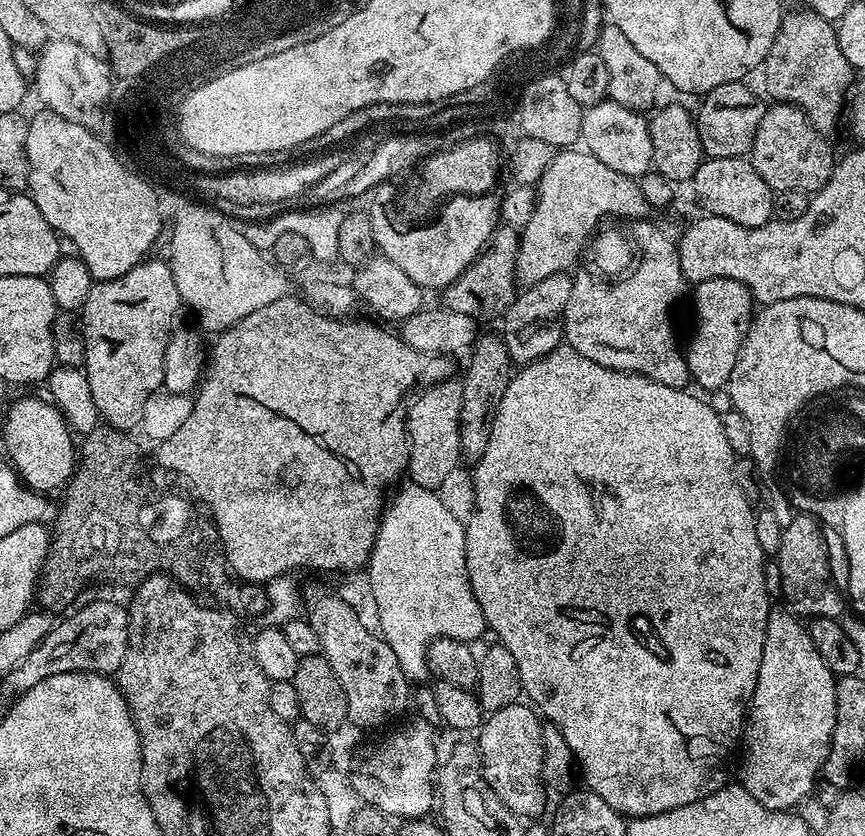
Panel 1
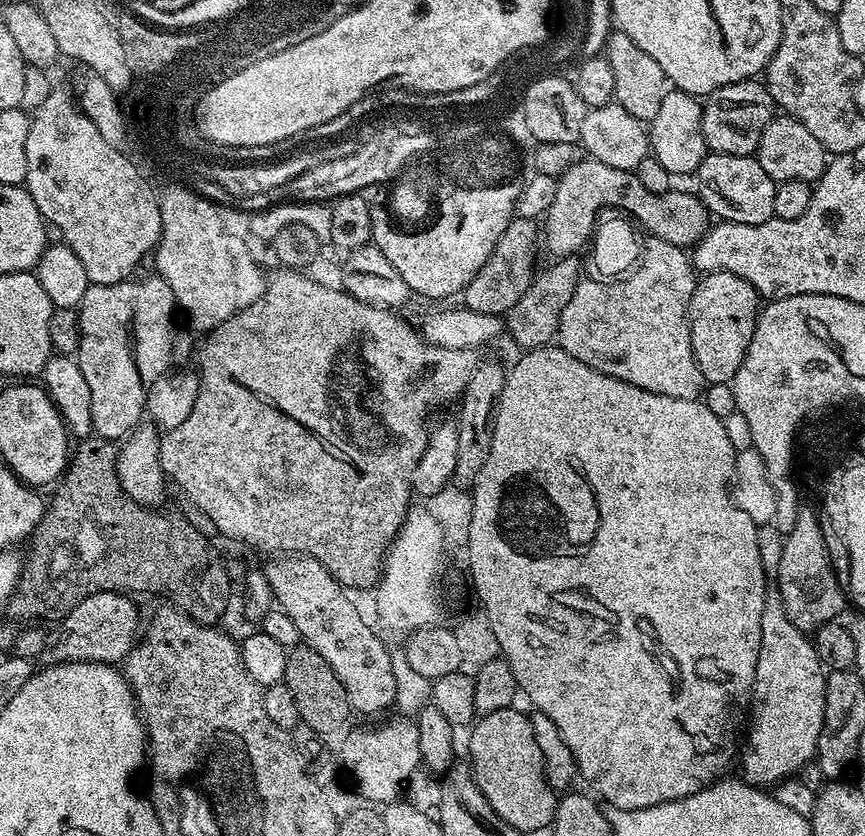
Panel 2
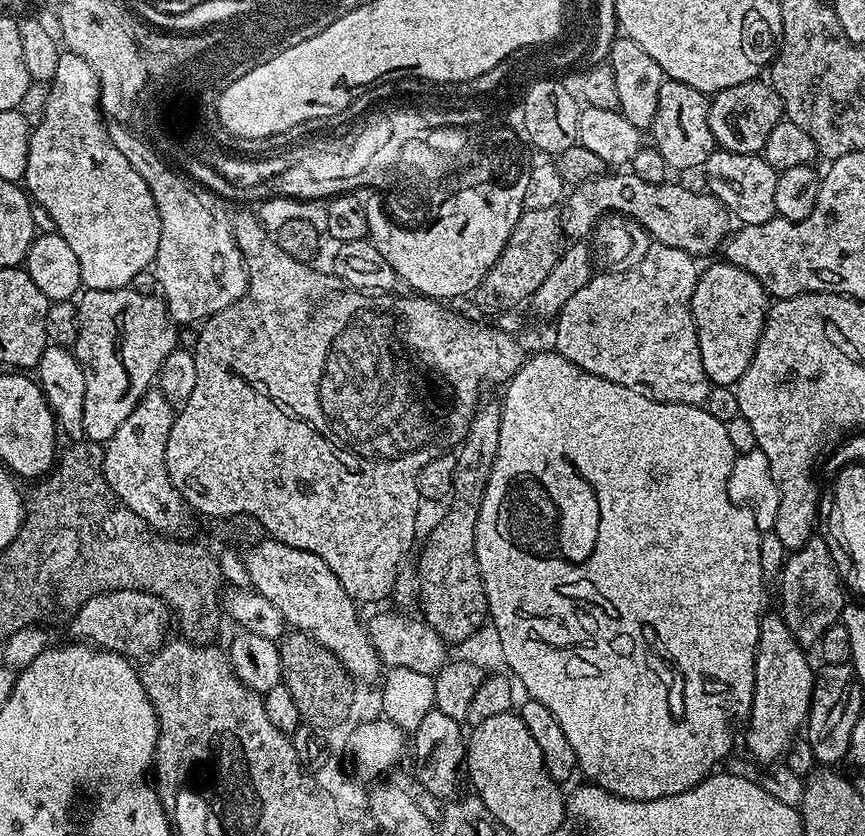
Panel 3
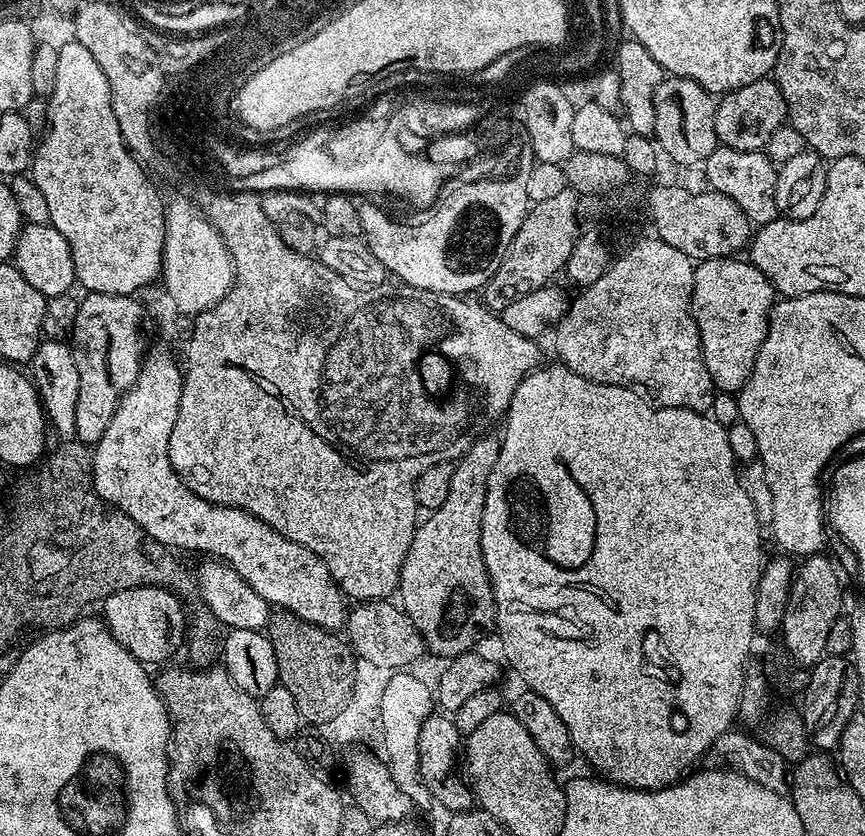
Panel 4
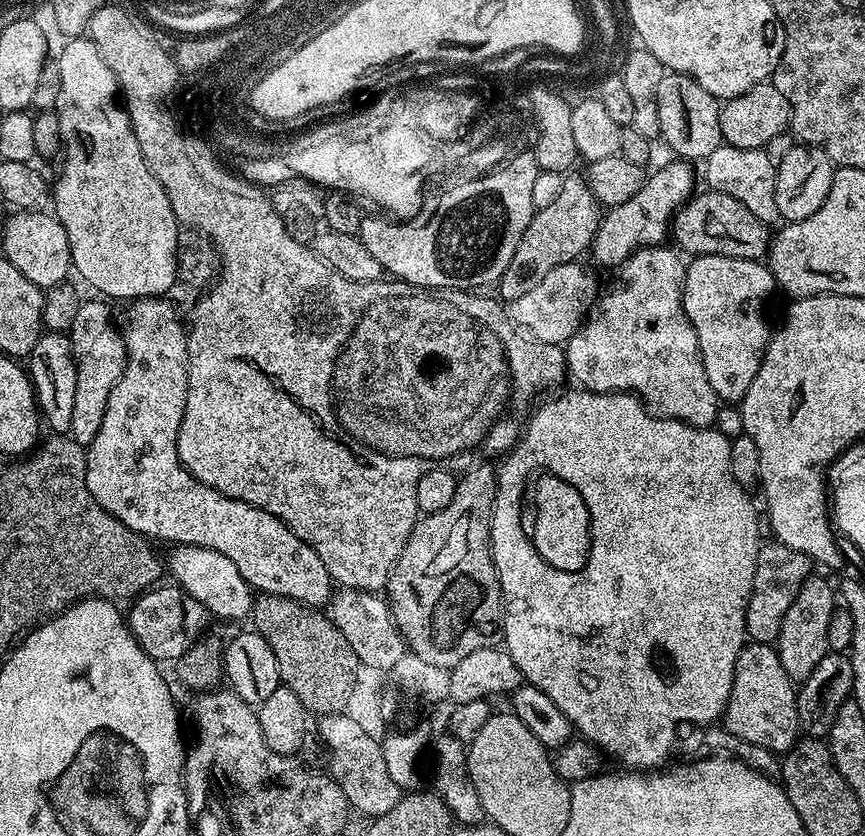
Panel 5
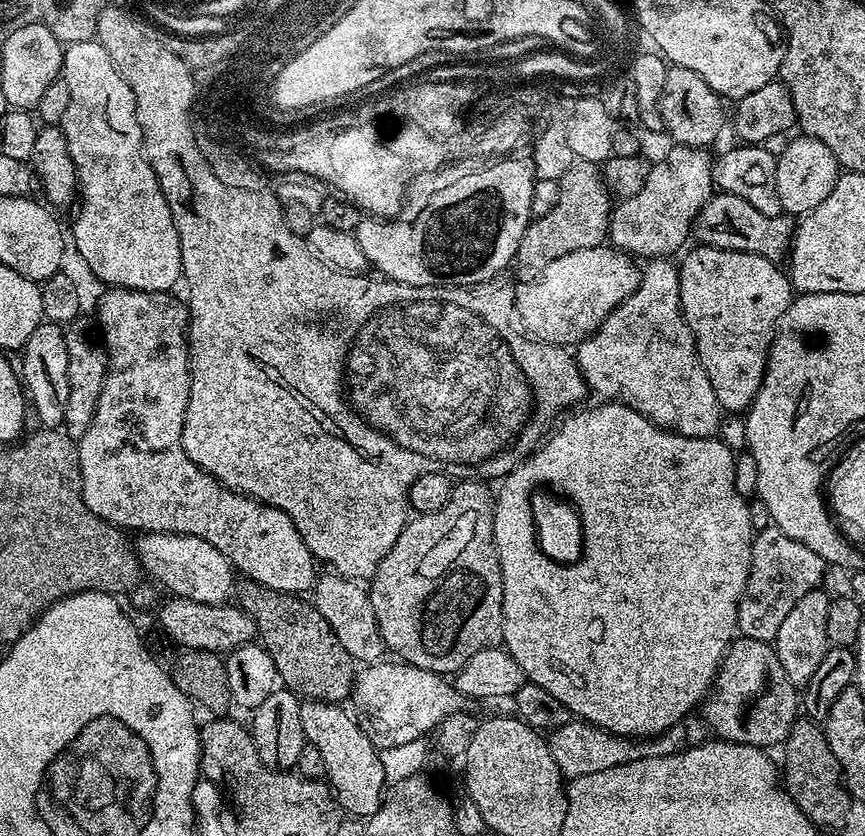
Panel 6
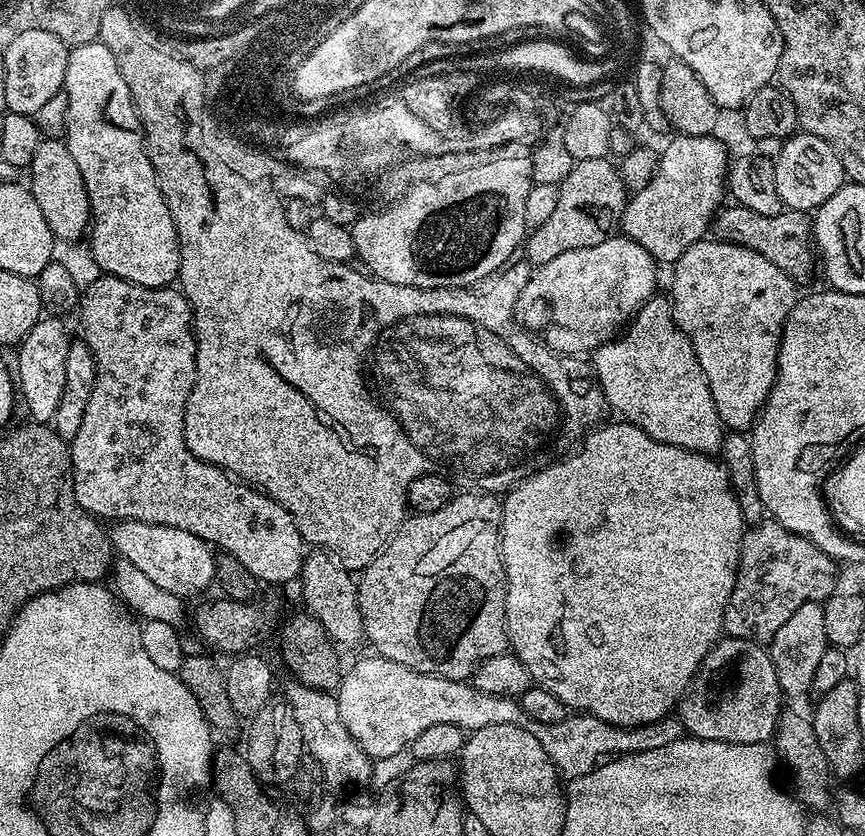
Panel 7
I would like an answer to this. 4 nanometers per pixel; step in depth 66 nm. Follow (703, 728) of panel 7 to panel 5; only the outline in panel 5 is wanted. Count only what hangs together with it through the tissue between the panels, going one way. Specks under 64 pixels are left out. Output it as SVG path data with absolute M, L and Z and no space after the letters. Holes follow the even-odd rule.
M745 643L738 654L722 727L746 742L754 742L754 746L766 746L766 750L777 754L789 752L802 736L796 705L797 691L797 685L786 674L780 655L772 644Z

